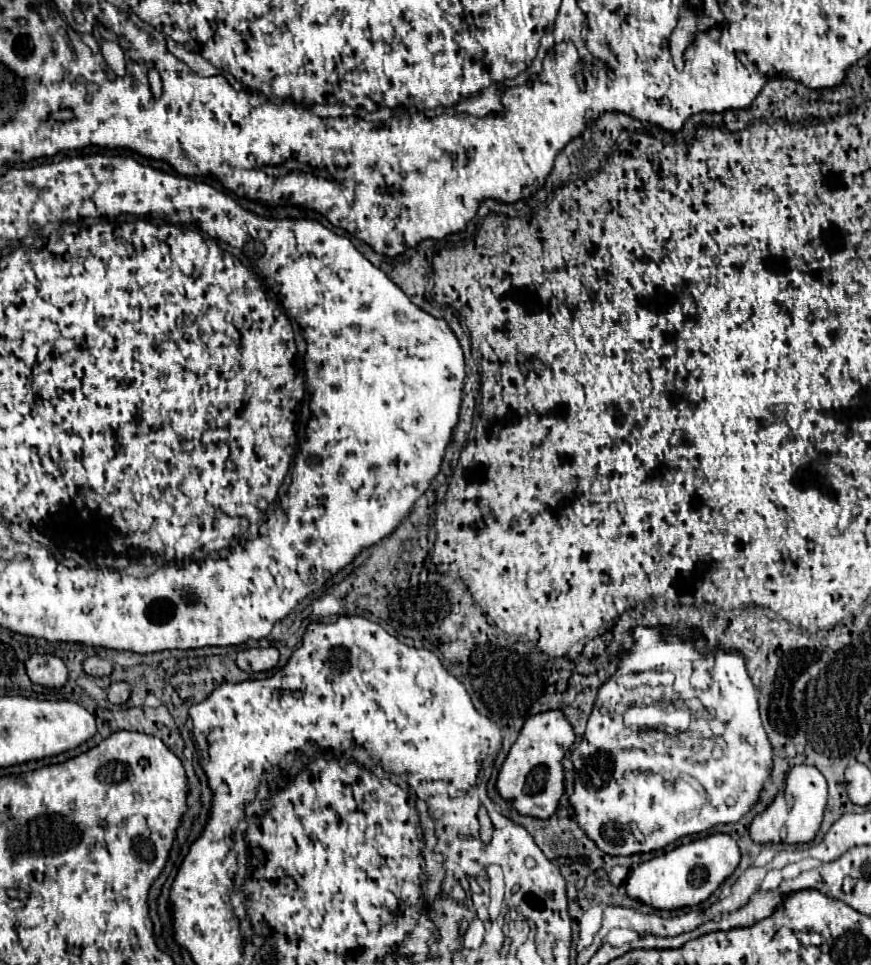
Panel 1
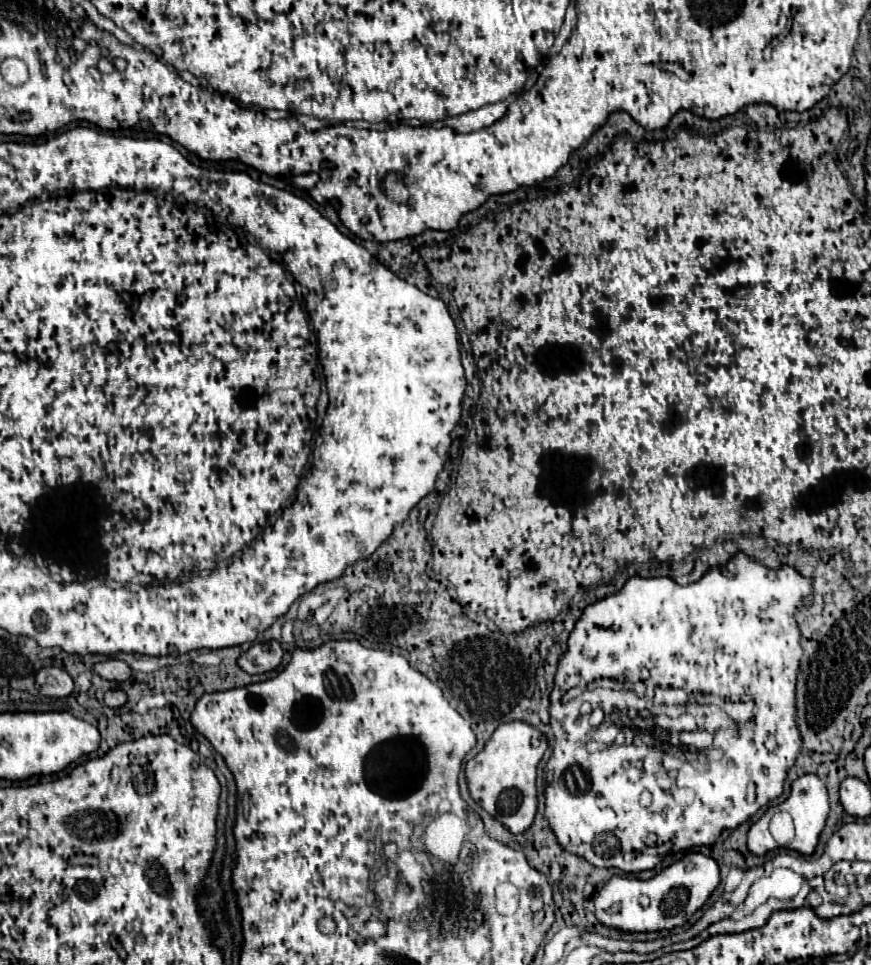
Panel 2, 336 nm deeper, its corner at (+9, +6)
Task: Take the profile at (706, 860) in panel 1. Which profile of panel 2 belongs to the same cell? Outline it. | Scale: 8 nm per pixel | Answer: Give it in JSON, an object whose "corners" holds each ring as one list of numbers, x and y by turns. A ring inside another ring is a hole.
{"corners":[[701,852,685,854,679,862,663,868,651,880,623,878,613,876,597,894,595,894,595,916,599,922,623,932,653,932,669,930,685,924,711,896,719,886,719,866,711,856],[647,894,649,906,641,906,639,898]]}

